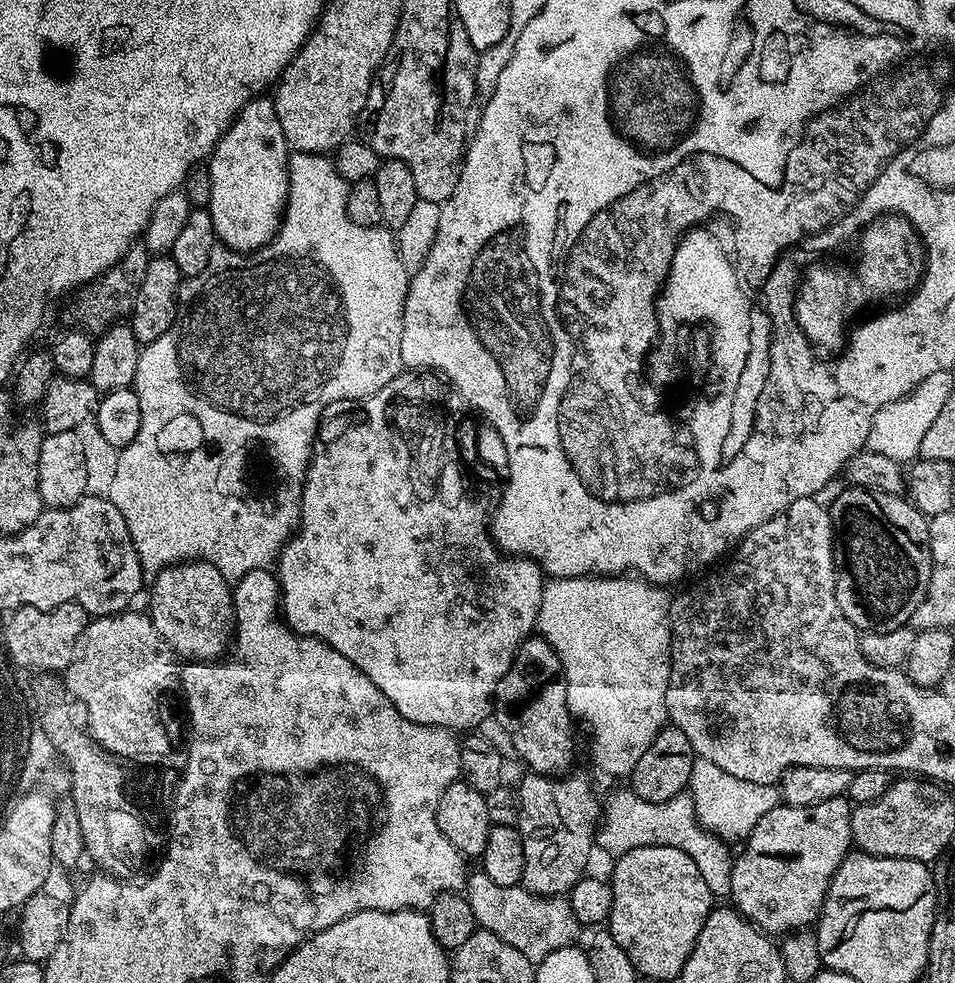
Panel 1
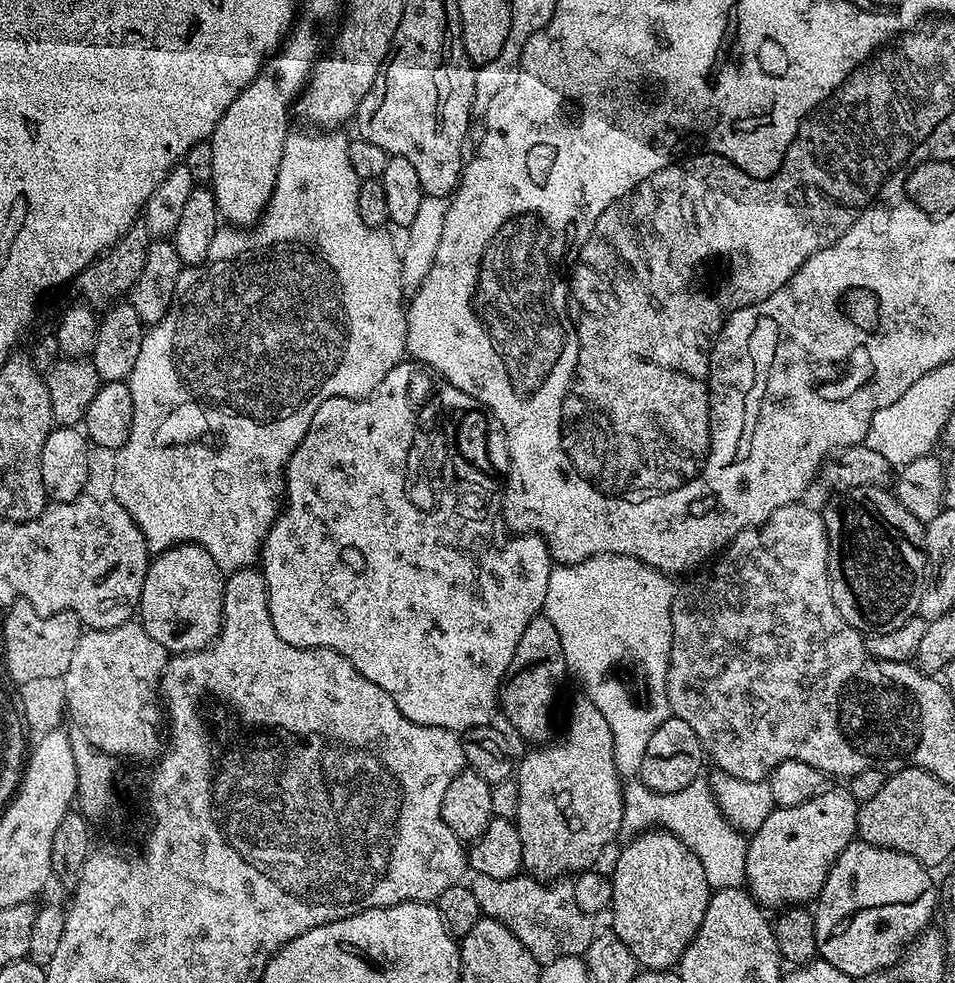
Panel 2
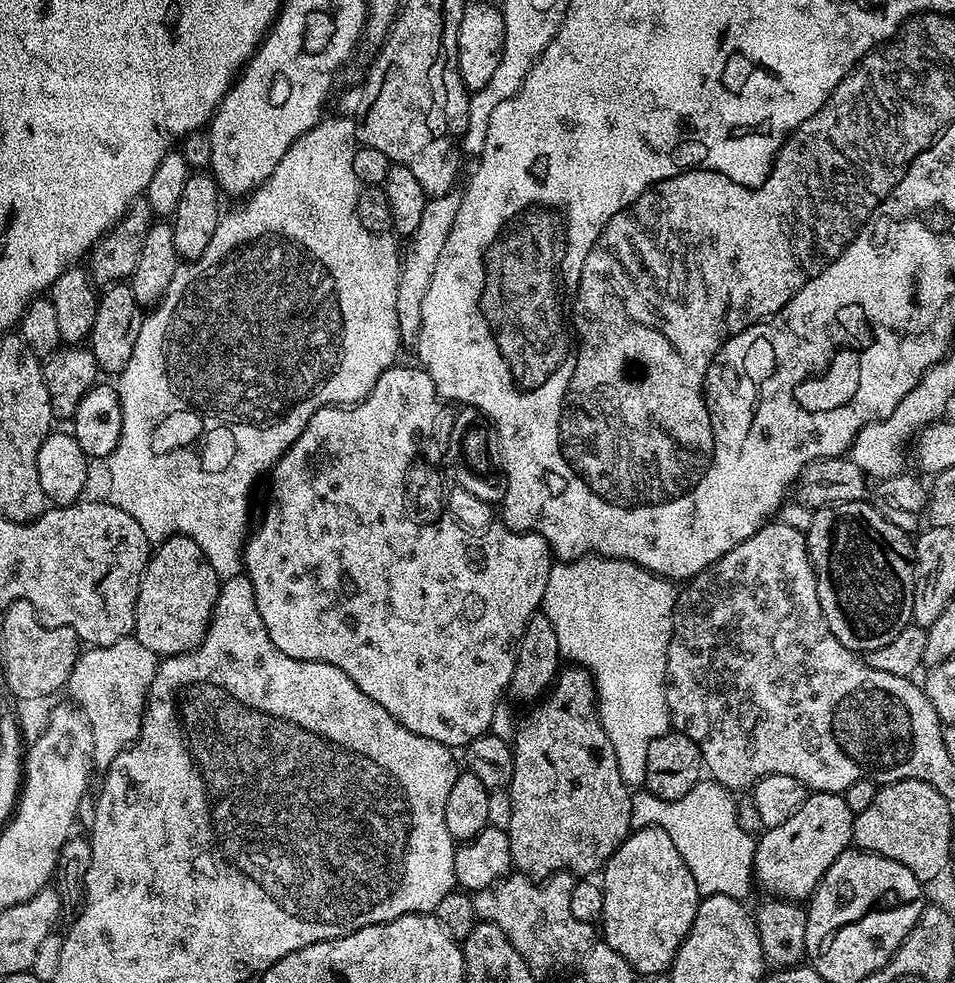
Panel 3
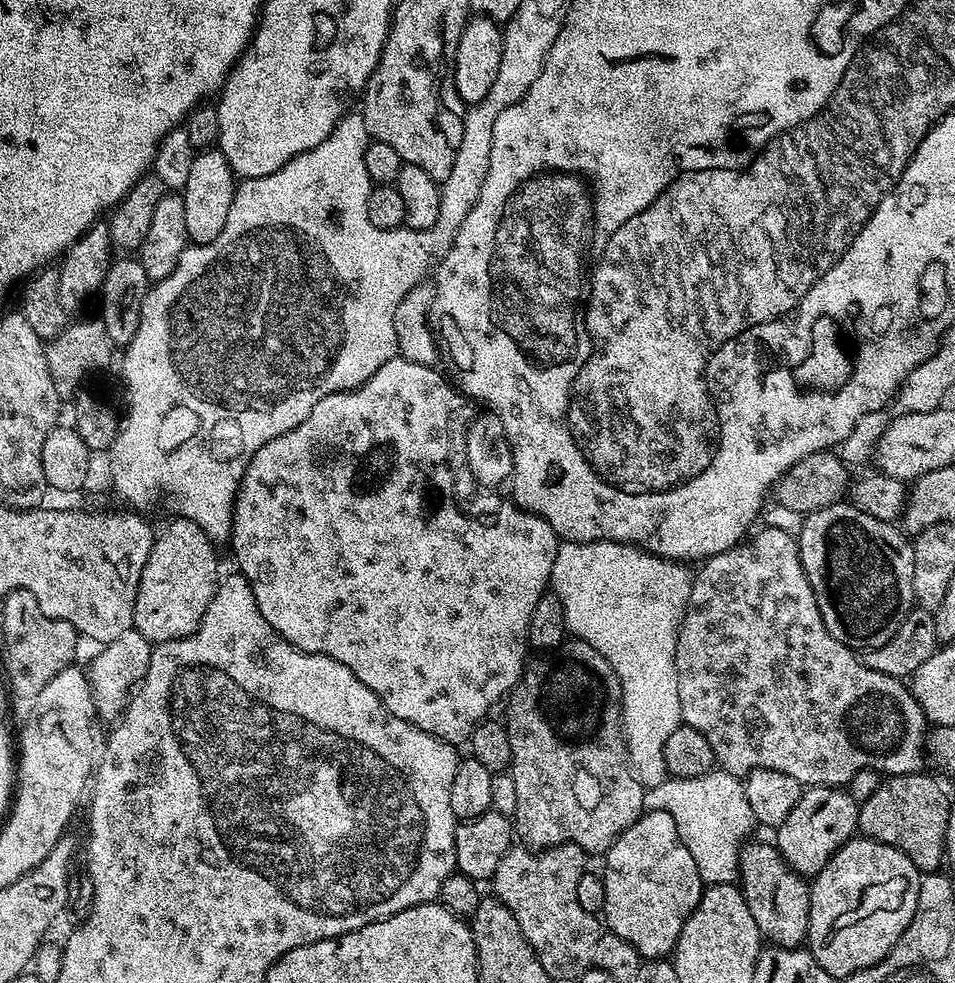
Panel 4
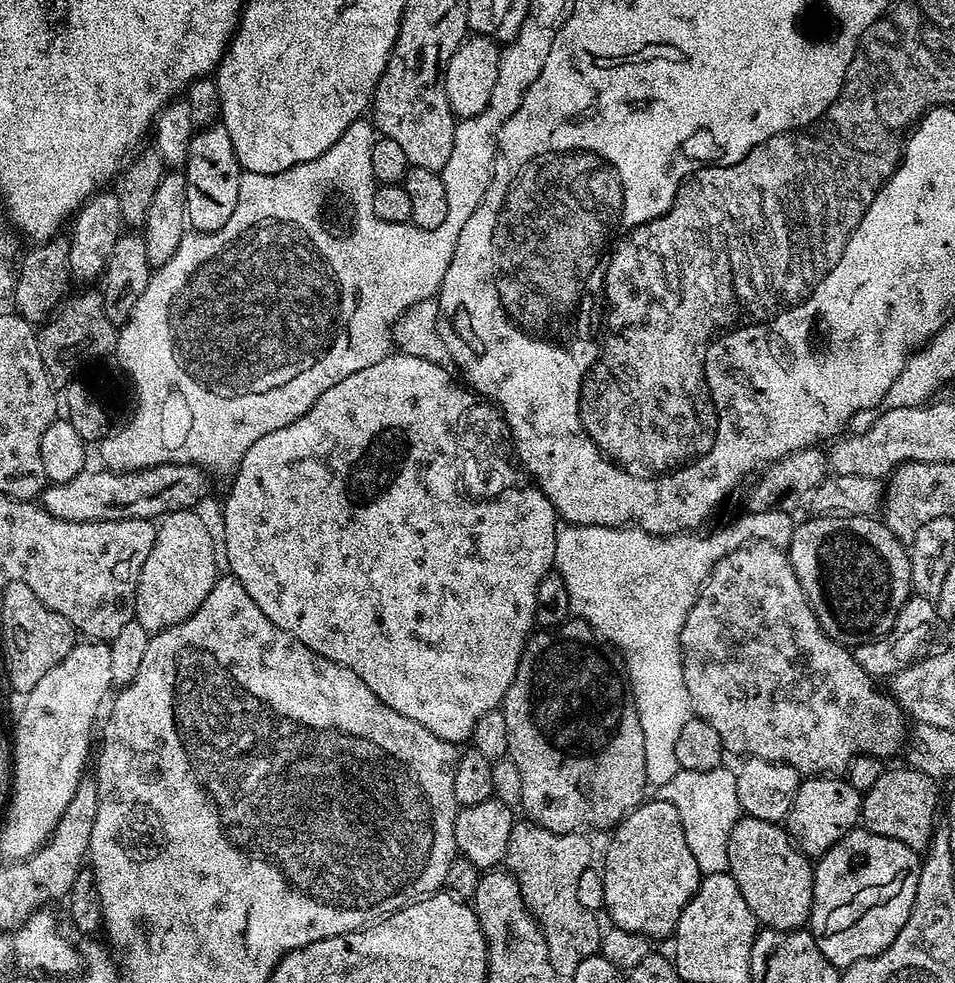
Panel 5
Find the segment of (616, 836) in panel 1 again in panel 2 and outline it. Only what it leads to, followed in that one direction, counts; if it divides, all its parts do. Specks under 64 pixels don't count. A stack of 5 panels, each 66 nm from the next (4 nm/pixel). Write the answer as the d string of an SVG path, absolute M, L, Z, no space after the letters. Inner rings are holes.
M632 778L623 785L624 813L621 833L632 838L641 832L663 829L680 839L702 862L709 889L738 888L745 883L748 840L739 828L729 822L716 805L711 787L703 779L677 792L652 792L639 779Z

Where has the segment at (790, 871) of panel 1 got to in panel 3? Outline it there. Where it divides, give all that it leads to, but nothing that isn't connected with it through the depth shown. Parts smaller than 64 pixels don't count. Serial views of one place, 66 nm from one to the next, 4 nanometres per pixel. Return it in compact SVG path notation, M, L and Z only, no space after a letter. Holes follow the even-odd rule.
M816 790L785 818L759 833L756 841L754 876L772 890L790 898L808 898L821 878L843 852L849 851L854 813L845 797L836 790Z

